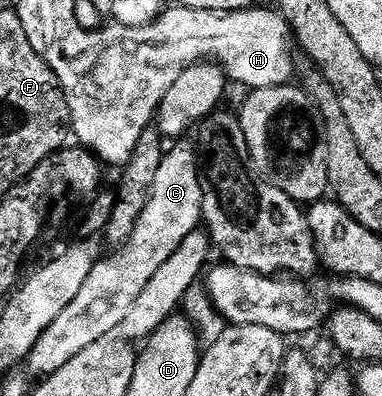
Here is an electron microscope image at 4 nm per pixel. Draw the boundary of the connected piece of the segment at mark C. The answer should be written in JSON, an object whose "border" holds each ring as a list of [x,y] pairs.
{"border":[[[186,141],[176,142],[175,148],[168,150],[164,154],[161,161],[161,169],[157,169],[157,177],[153,181],[153,189],[149,197],[149,205],[145,205],[145,213],[141,213],[141,217],[137,221],[137,229],[133,229],[133,233],[128,237],[127,242],[122,244],[111,256],[100,258],[96,263],[93,273],[89,273],[89,278],[85,280],[85,285],[81,285],[81,293],[77,293],[77,297],[73,297],[73,305],[69,305],[69,309],[65,309],[65,313],[61,313],[61,317],[57,317],[57,321],[53,321],[53,325],[49,325],[49,329],[45,329],[45,333],[41,333],[41,337],[37,341],[37,345],[33,345],[29,349],[29,354],[25,360],[25,367],[28,367],[33,374],[38,377],[46,377],[57,373],[59,369],[64,368],[73,357],[83,349],[98,341],[109,329],[116,328],[125,320],[129,309],[133,306],[140,296],[145,285],[149,284],[149,279],[153,277],[153,273],[161,268],[161,265],[177,252],[178,246],[181,245],[185,237],[194,231],[200,230],[203,223],[203,180],[201,178],[201,159],[197,154],[197,147],[194,142],[185,143]]]}

